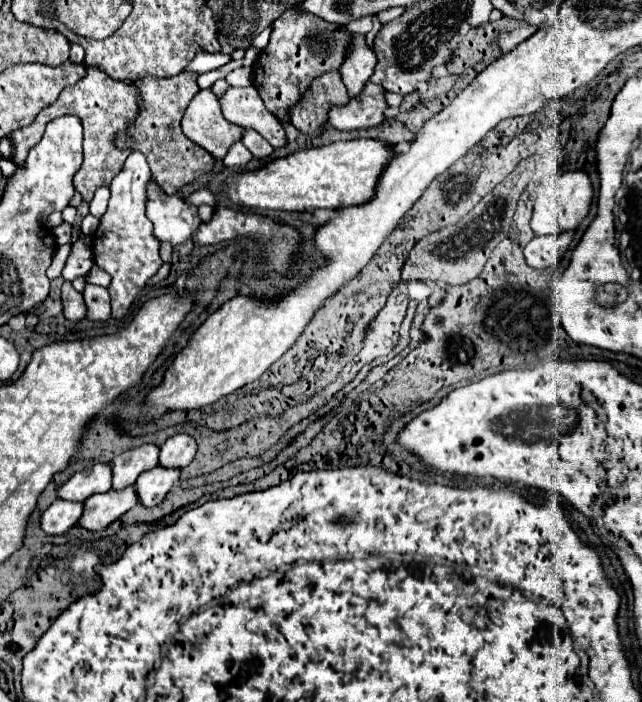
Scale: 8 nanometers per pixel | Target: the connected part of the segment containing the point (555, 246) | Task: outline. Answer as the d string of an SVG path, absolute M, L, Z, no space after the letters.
M562 232L556 236L536 236L528 242L528 246L524 248L524 256L526 256L526 264L536 268L536 270L544 270L550 266L556 266L560 262L560 258L564 256L564 252L568 250L570 242L572 242L574 232Z

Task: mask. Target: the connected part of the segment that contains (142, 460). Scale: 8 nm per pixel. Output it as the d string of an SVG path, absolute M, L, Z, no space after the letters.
M144 444L122 452L112 460L112 490L132 486L142 472L154 466L158 466L158 446L154 444Z

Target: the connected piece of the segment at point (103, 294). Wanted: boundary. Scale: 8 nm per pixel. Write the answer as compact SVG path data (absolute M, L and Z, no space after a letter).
M86 284L84 300L88 306L86 318L90 322L106 322L110 318L110 294L106 288Z

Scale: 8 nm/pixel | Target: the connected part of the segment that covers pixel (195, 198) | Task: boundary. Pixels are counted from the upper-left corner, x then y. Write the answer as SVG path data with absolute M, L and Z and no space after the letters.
M202 188L202 190L194 192L194 194L190 194L190 196L186 198L186 202L194 204L194 206L200 206L200 204L210 204L210 206L216 206L216 196L214 196L208 188Z

